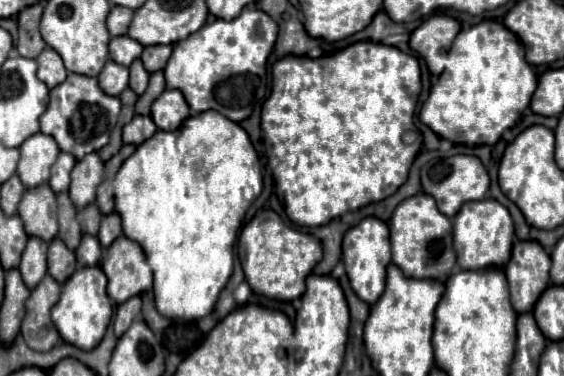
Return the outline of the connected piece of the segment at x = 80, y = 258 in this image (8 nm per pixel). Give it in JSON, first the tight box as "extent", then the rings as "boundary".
{"extent":[75,235,101,267],"boundary":[[[83,235],[81,245],[75,249],[77,255],[77,267],[93,267],[99,263],[101,257],[101,245],[97,241],[97,237],[93,235]]]}

